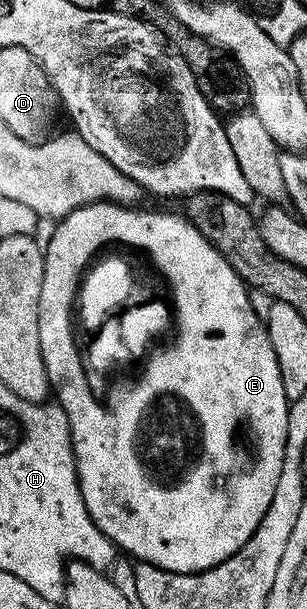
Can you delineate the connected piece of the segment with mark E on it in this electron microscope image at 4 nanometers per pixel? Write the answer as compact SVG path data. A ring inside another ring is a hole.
M91 202L88 206L78 206L71 214L58 223L59 226L51 234L51 239L45 242L45 253L43 263L45 264L45 276L43 277L44 291L62 291L73 280L75 270L78 266L83 266L83 258L99 246L99 242L107 242L107 238L127 238L127 242L139 242L139 246L147 246L151 254L155 254L158 261L163 266L163 270L168 269L172 273L172 283L179 293L179 314L184 320L189 320L195 326L199 326L199 334L184 335L184 351L187 350L192 362L173 362L159 376L156 384L150 378L143 379L135 386L128 386L121 392L117 392L114 397L116 406L104 409L103 406L95 406L93 396L85 393L85 388L77 384L71 385L67 396L61 400L63 411L67 413L67 423L71 426L71 447L75 453L75 471L79 477L79 487L81 496L85 500L85 508L89 516L101 528L101 532L110 542L114 542L120 551L132 554L132 559L140 562L148 562L154 566L161 567L162 570L172 570L178 574L194 574L201 570L211 570L217 564L221 564L229 556L236 554L247 541L253 536L253 532L261 524L269 504L273 500L273 492L277 488L277 476L281 476L281 464L285 456L285 444L287 443L287 407L289 399L285 396L283 387L283 377L281 368L277 364L277 356L273 352L273 344L269 340L266 327L261 326L261 319L255 315L251 307L251 296L248 287L239 278L239 273L223 258L220 250L211 245L209 239L201 236L192 222L186 217L175 214L162 214L159 210L135 210L131 204L116 204L114 202ZM215 321L215 330L210 326L210 322ZM247 425L254 429L255 438L258 441L255 453L258 463L254 465L250 472L241 470L241 460L238 456L233 457L233 437L231 429L235 426Z

